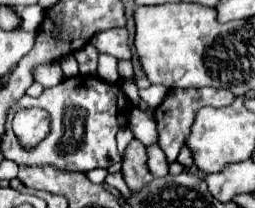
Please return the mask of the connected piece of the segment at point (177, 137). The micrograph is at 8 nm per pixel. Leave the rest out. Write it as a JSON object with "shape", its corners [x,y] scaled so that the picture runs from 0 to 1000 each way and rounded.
{"shape":[[[690,423],[690,433],[667,433],[651,452],[651,471],[635,481],[635,500],[604,529],[604,577],[620,596],[620,692],[643,721],[659,779],[690,769],[729,654],[745,644],[745,606],[753,606],[761,548],[784,519],[847,510],[847,500],[871,519],[871,510],[902,500],[910,481],[918,481],[918,452],[902,452],[902,433],[878,433],[878,423],[863,423],[863,433],[847,433],[847,423],[776,423],[776,433],[761,433],[761,423],[737,423],[737,433]]]}

